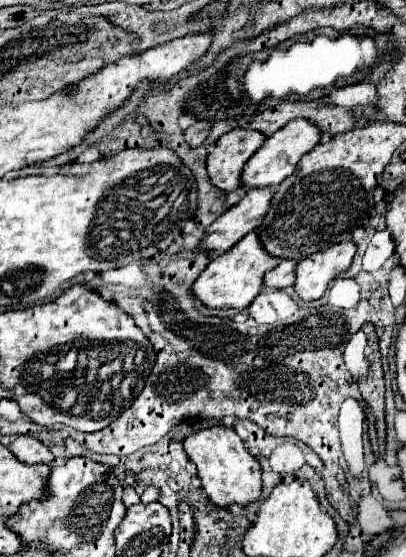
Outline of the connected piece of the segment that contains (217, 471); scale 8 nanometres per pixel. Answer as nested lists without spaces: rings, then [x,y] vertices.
[[[211,426],[207,430],[195,432],[185,440],[185,452],[197,466],[197,476],[201,478],[203,490],[217,508],[229,508],[231,504],[247,506],[261,496],[261,466],[255,456],[251,456],[233,428]]]

